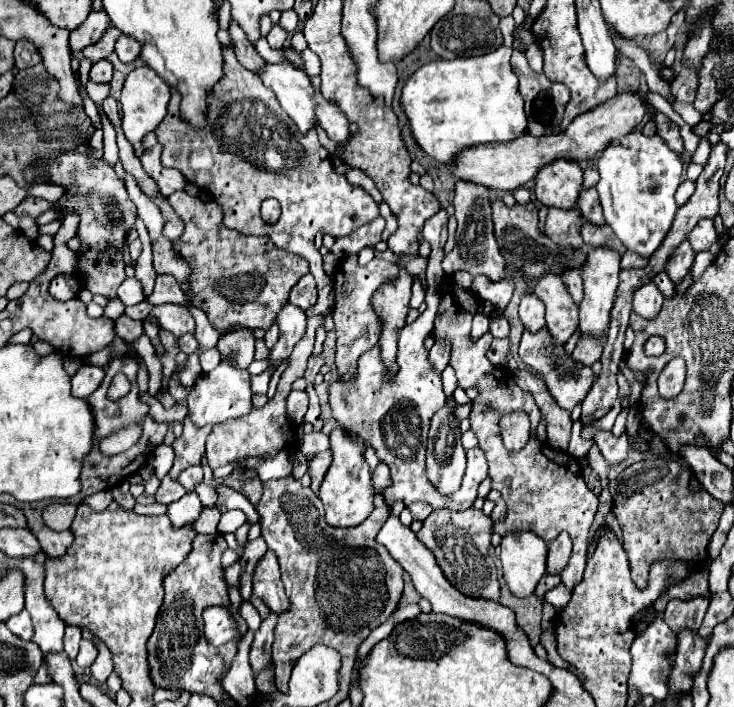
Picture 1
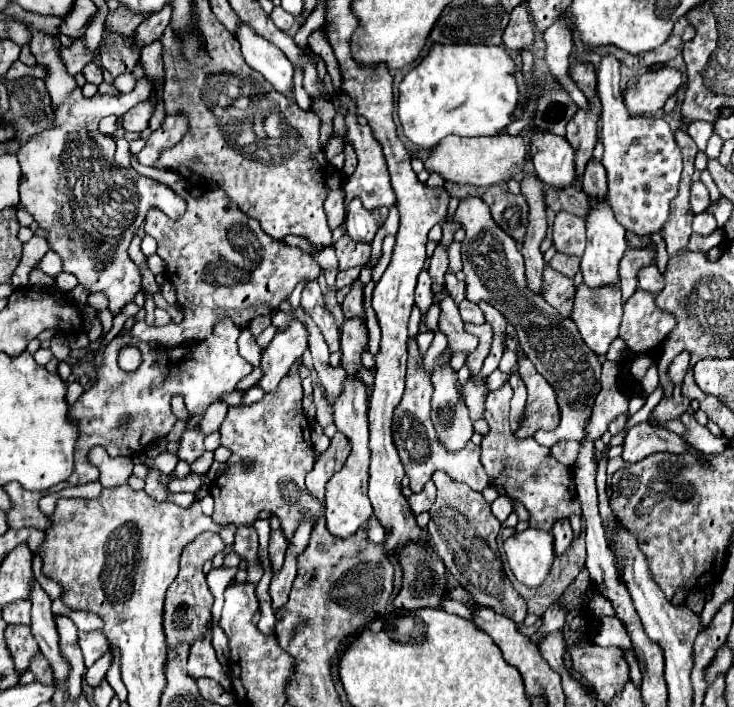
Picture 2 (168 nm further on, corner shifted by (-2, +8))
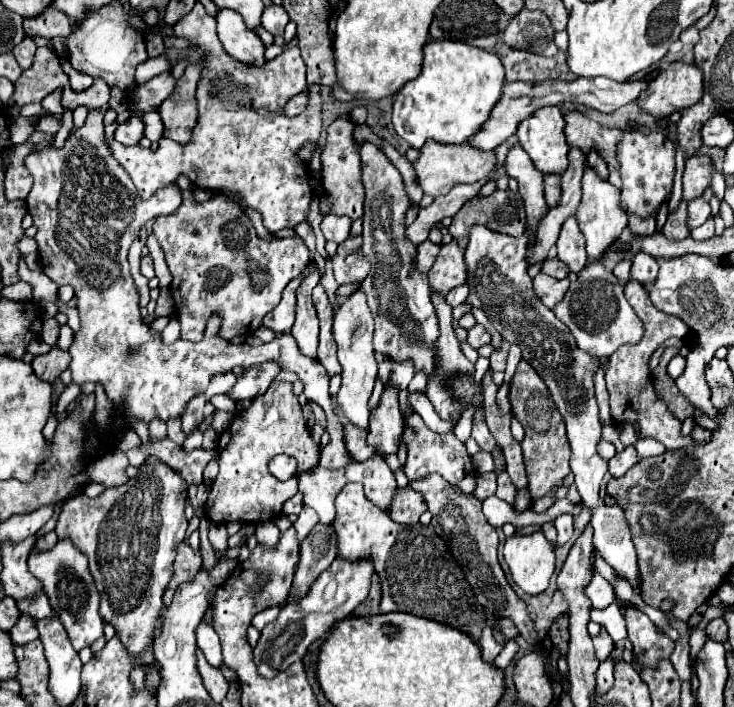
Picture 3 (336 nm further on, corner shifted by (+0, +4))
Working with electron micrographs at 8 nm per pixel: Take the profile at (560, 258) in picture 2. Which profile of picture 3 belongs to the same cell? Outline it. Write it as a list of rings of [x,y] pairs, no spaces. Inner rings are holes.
[[[553,258],[553,260],[545,260],[541,272],[553,276],[553,278],[567,278],[569,276],[569,268],[559,260],[559,258]]]

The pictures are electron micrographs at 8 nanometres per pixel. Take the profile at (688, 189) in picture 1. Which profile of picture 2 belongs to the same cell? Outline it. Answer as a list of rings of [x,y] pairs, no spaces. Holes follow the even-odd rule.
[[[693,182],[691,186],[691,206],[695,214],[701,214],[709,208],[711,200],[709,200],[709,190],[705,188],[703,182]]]

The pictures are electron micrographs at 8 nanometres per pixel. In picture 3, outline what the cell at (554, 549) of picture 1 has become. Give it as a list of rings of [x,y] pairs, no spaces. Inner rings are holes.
[[[563,514],[563,516],[555,518],[553,524],[557,528],[557,542],[555,542],[555,546],[563,546],[573,534],[573,518],[569,514]]]

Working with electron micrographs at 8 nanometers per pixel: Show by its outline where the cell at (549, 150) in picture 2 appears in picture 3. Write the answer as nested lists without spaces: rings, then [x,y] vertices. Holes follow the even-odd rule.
[[[545,106],[535,110],[517,128],[523,150],[543,174],[563,174],[567,170],[567,142],[563,136],[563,110]]]

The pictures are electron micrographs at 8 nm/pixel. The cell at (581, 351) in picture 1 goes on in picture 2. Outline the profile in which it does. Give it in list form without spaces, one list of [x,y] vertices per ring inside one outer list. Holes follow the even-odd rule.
[[[585,284],[577,286],[575,302],[571,320],[577,324],[583,342],[595,352],[595,354],[607,354],[609,344],[619,336],[619,326],[623,318],[623,300],[621,300],[621,288],[585,288]]]

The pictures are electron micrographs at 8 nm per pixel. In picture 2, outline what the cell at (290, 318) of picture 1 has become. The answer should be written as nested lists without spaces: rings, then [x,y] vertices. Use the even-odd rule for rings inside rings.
[[[291,318],[289,328],[285,332],[277,332],[267,350],[261,354],[263,376],[257,382],[257,386],[263,392],[273,392],[279,380],[291,370],[291,366],[297,362],[297,358],[303,356],[305,350],[307,350],[307,330],[299,320]]]

